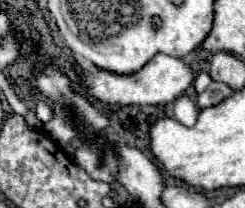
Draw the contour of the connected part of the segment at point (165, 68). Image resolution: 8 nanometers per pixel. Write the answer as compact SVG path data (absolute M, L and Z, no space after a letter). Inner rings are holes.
M167 54L153 56L151 62L147 62L139 72L135 72L131 76L105 72L97 66L89 66L89 68L81 68L81 70L85 76L83 84L87 86L89 94L107 104L167 104L167 102L173 102L179 96L183 96L183 92L193 82L191 64L187 64L183 58L175 58L175 56L167 56Z

